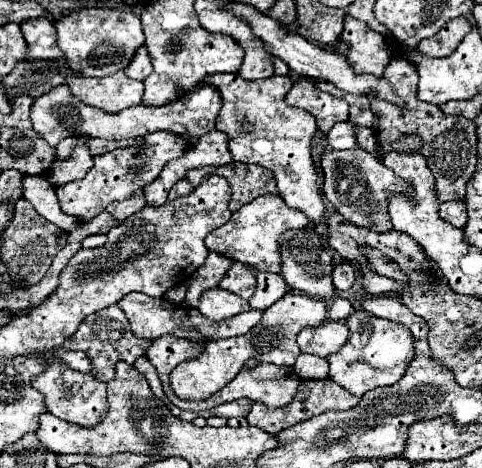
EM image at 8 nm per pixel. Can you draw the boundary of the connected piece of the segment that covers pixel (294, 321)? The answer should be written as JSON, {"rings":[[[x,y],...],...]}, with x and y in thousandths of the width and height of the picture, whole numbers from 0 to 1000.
{"rings":[[[591,626],[575,647],[566,647],[558,660],[546,665],[546,682],[537,686],[529,712],[434,729],[417,763],[367,780],[355,797],[355,831],[371,853],[421,857],[421,853],[434,853],[454,831],[463,831],[475,814],[483,814],[488,801],[500,793],[504,776],[521,763],[546,776],[608,784],[612,767],[624,759],[612,733],[612,720],[633,699],[662,699],[674,686],[674,677],[678,677],[678,652],[670,639],[624,630],[624,626],[616,630]]]}

